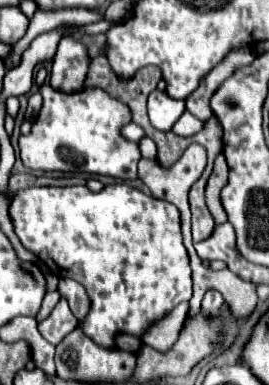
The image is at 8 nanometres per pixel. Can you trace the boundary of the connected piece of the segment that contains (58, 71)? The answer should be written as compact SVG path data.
M65 36L59 42L57 54L53 56L51 86L63 92L81 90L87 78L87 70L89 70L87 46L73 36Z

